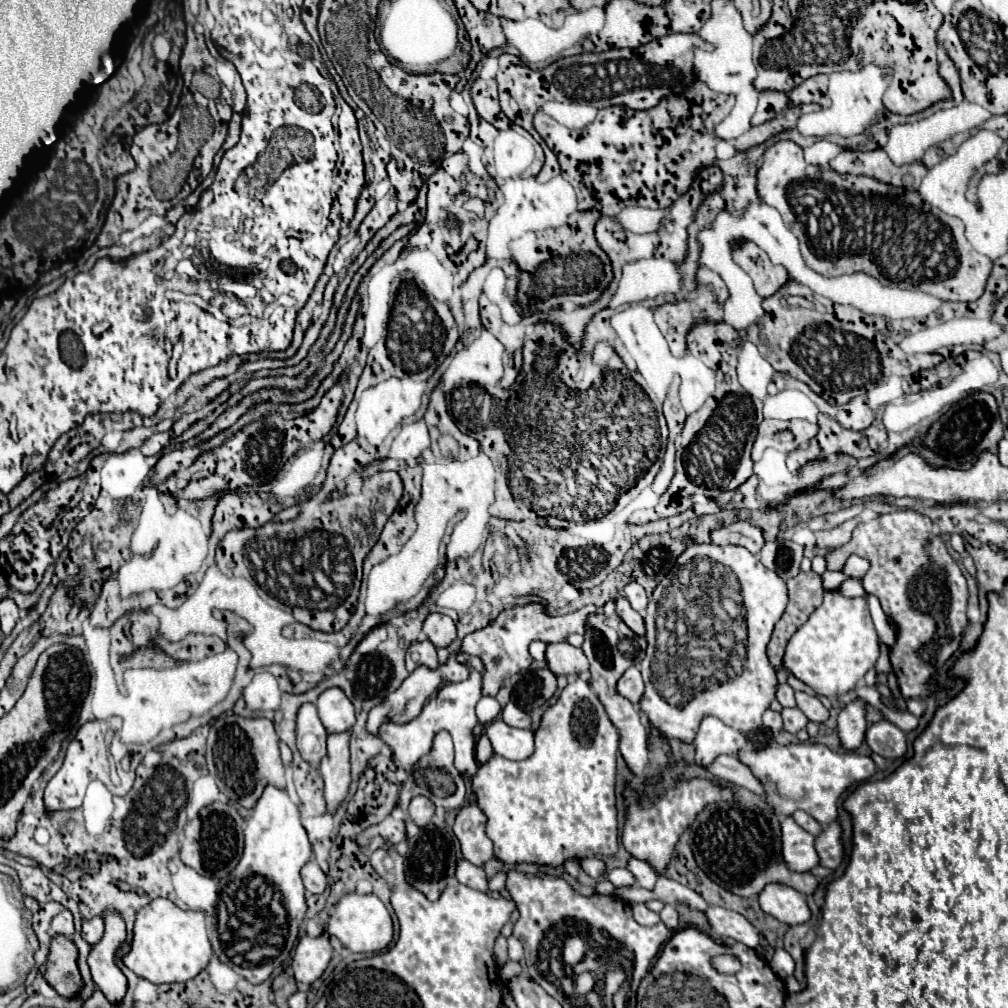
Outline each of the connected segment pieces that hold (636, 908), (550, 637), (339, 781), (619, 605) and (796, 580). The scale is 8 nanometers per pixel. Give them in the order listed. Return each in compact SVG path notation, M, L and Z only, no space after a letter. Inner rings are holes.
M634 904L632 912L634 912L634 920L642 926L656 926L660 922L660 916L656 912L648 910L644 904Z
M530 602L530 604L524 604L524 606L514 606L514 608L508 608L508 610L500 612L498 618L494 618L488 626L468 634L462 640L462 644L460 644L460 652L478 656L482 660L482 664L484 664L482 694L484 696L496 696L506 678L510 678L510 676L530 668L530 664L532 664L532 656L528 652L530 642L534 642L534 640L540 640L540 642L546 642L546 644L550 644L550 642L564 642L568 638L568 634L572 634L572 632L584 634L586 616L590 612L596 612L594 604L582 606L580 610L564 614L564 616L550 616L540 602ZM494 658L500 658L500 662L494 664Z
M350 730L328 734L328 752L320 762L320 772L326 784L324 798L328 802L328 810L334 812L344 800L350 786Z
M622 596L616 598L616 612L620 614L620 618L626 622L626 626L628 626L632 632L636 632L638 636L644 636L644 620L642 620L642 616L628 604L626 598L622 598Z
M800 572L792 580L788 580L790 602L784 610L782 618L776 622L770 644L768 644L768 660L772 666L782 668L782 656L786 642L790 636L808 620L808 616L822 604L822 580L816 572Z

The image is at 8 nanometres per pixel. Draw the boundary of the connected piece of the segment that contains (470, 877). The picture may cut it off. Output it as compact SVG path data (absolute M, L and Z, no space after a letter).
M458 858L456 862L456 872L458 872L458 882L464 886L470 886L474 890L486 892L488 890L488 876L482 866L474 866L464 858Z

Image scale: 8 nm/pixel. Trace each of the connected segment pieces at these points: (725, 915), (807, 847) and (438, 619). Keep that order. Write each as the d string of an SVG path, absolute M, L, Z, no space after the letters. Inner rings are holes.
M710 906L704 914L710 922L710 928L716 932L716 936L732 938L750 948L758 946L760 934L754 930L754 926L742 914L732 912L728 908L720 908L720 906Z
M790 816L782 820L782 856L792 872L808 872L818 864L814 836L804 832Z
M432 612L424 620L424 634L434 646L448 646L456 638L454 620L444 614Z

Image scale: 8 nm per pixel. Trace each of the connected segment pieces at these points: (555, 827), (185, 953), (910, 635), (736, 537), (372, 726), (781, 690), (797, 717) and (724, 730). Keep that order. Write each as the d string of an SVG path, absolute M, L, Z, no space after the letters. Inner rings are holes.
M582 678L570 682L558 702L546 710L536 730L536 750L522 762L512 762L494 754L482 764L472 778L478 806L488 816L486 834L494 842L494 856L506 864L532 862L540 866L560 866L570 858L612 856L618 850L618 818L616 818L616 756L618 730L608 720L604 706L592 686Z
M156 898L140 908L134 924L134 938L122 962L140 978L152 984L184 982L194 978L212 958L212 946L206 934L206 920L202 912L180 910L168 898Z
M896 510L892 514L882 514L866 524L858 524L854 528L852 540L844 546L848 552L858 554L870 562L870 570L862 578L862 586L868 594L874 594L880 600L886 616L896 624L896 642L890 646L890 662L898 678L902 696L906 700L926 698L930 694L926 686L928 678L940 666L944 666L944 662L956 652L968 620L966 618L968 588L958 564L948 554L948 548L942 542L942 538L932 532L932 520L916 510Z
M738 520L734 524L722 526L722 528L714 528L710 532L710 538L714 544L726 546L726 544L738 544L748 548L752 554L758 554L764 538L762 538L762 530L754 524L750 524L748 520Z
M456 654L448 656L448 662L440 664L438 668L416 668L416 670L402 682L402 686L400 686L396 692L388 694L382 704L378 704L376 708L370 710L370 714L368 714L368 726L366 726L368 732L378 734L380 724L384 724L384 722L388 722L388 720L392 720L392 722L410 722L414 716L420 714L424 702L430 698L430 694L436 692L436 688L442 684L442 680L458 682L458 680L462 680L464 676L466 676L466 670L464 670L462 664L456 662Z
M778 684L776 688L776 698L782 706L796 706L796 700L794 700L794 690L788 686L788 684Z
M784 708L782 718L784 718L784 730L790 734L798 734L808 724L808 718L800 708Z
M706 716L700 724L700 730L694 738L696 746L696 764L708 766L720 754L736 754L746 744L744 734L734 728L728 728L720 718Z

